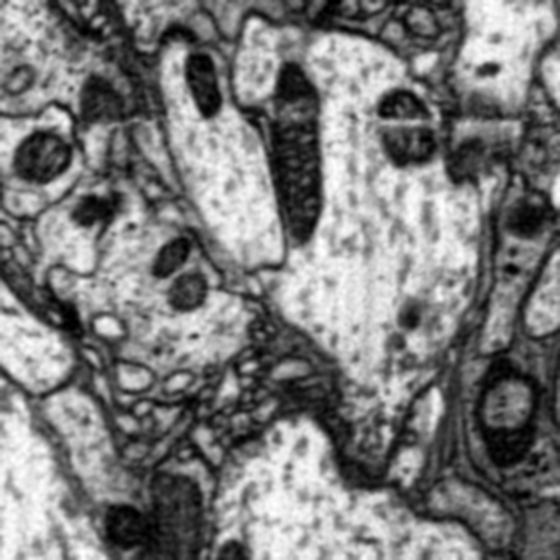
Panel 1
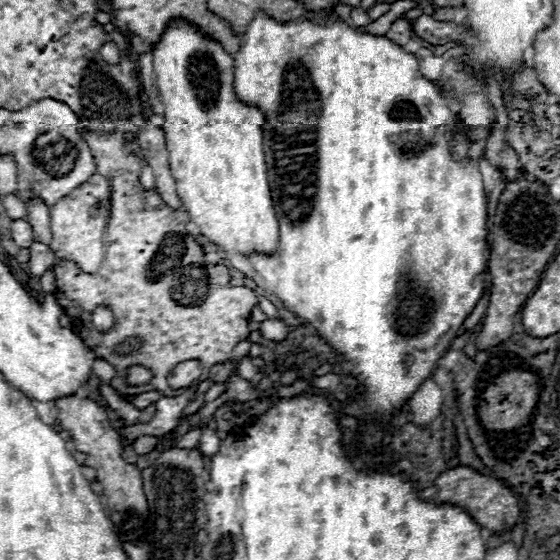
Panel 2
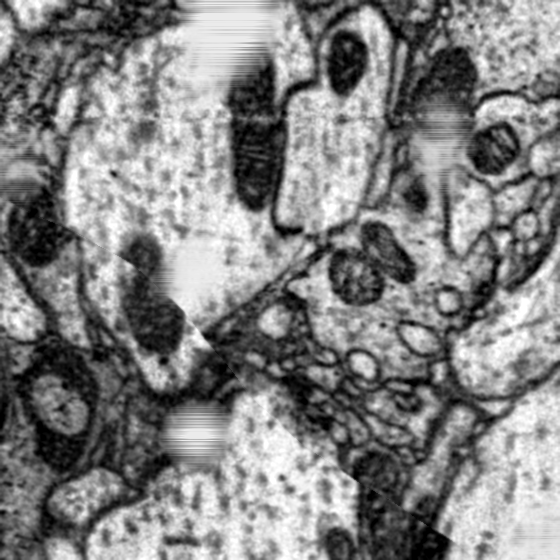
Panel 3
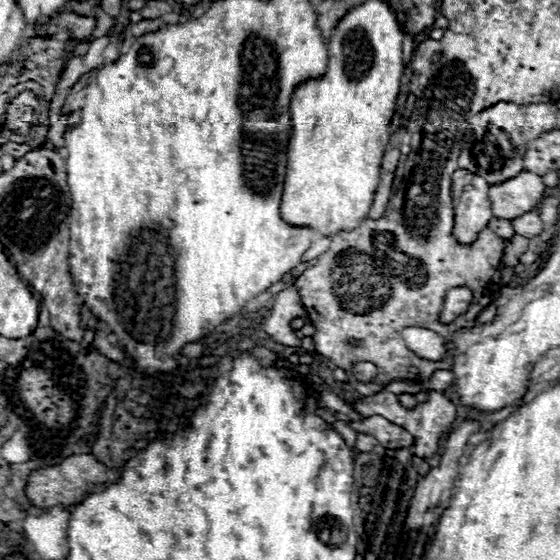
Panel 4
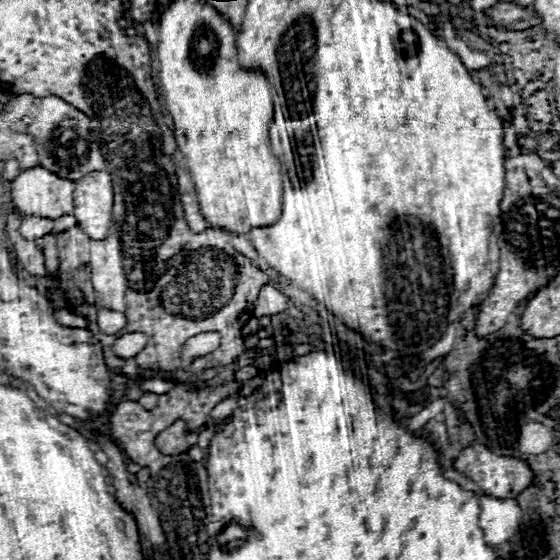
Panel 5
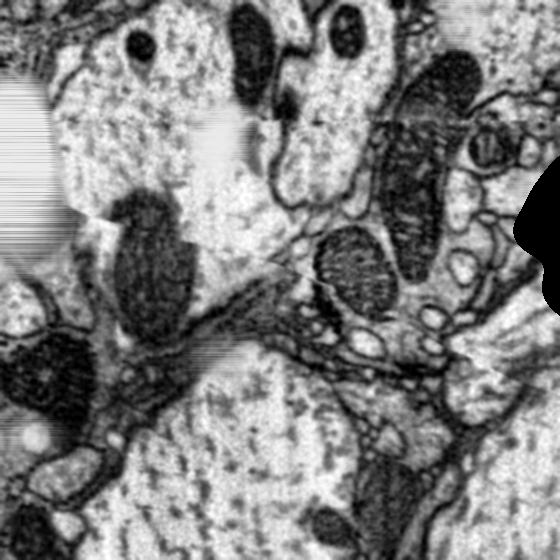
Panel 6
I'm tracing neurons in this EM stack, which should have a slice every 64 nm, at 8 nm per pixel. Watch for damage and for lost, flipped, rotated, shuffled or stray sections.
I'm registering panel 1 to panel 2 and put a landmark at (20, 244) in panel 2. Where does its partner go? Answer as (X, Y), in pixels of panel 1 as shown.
(8, 244)

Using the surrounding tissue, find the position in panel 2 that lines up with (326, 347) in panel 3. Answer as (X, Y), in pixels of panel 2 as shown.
(224, 353)

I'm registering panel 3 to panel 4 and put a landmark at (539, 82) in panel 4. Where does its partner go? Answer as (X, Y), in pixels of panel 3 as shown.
(544, 69)

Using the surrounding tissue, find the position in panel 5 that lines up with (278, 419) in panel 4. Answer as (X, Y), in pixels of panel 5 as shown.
(280, 426)

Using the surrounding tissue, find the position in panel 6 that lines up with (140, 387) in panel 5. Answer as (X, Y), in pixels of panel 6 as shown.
(425, 388)

